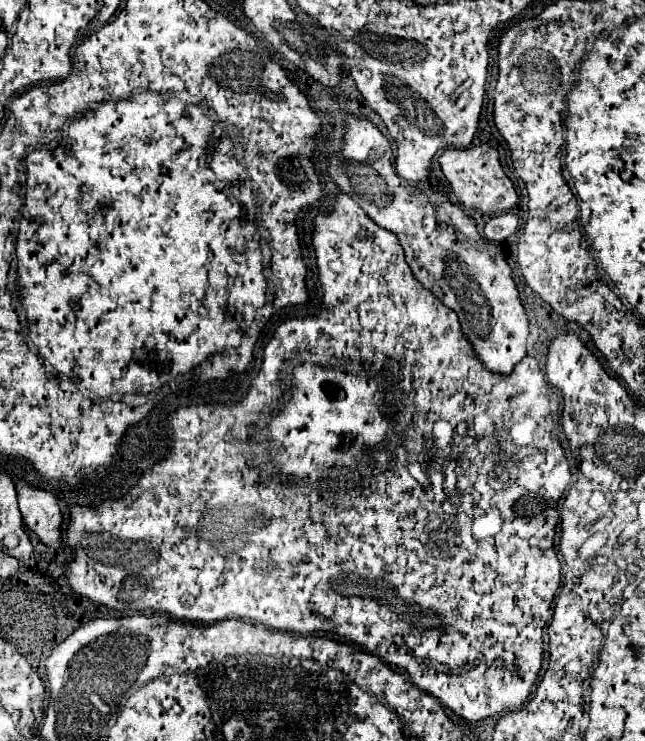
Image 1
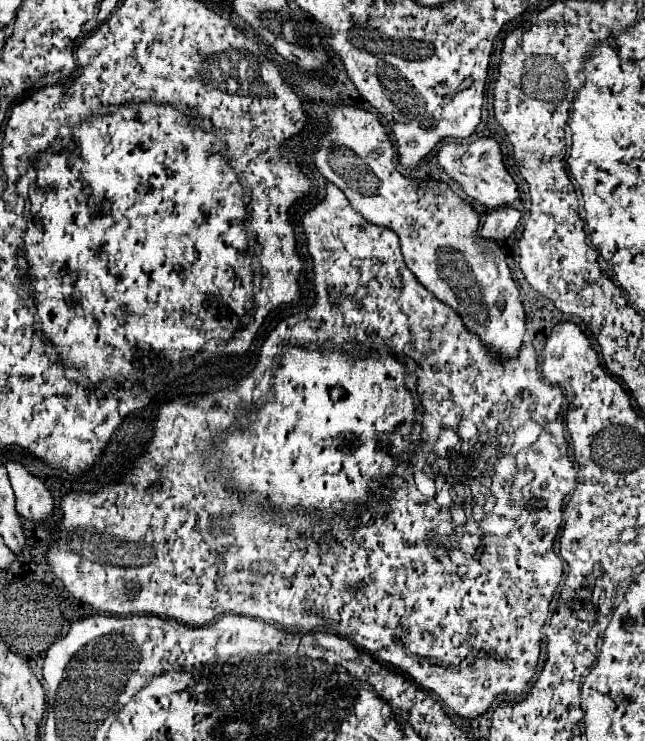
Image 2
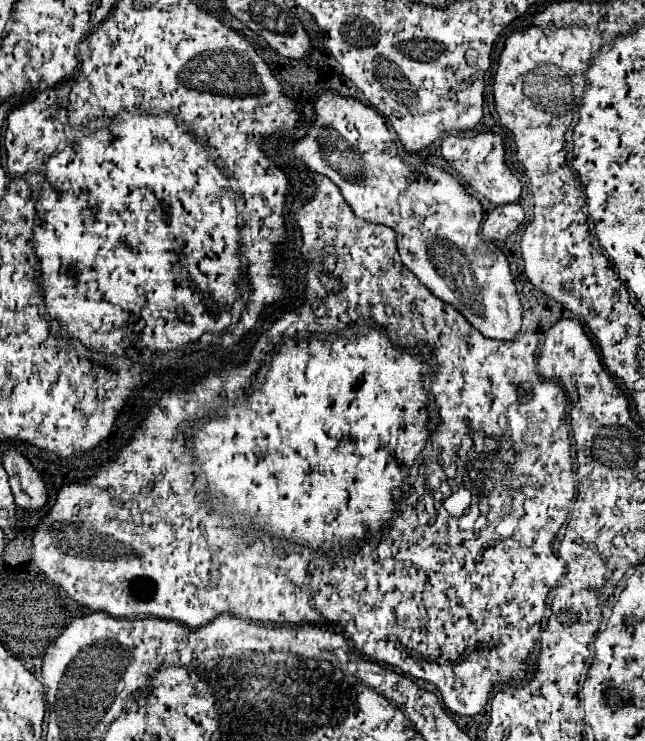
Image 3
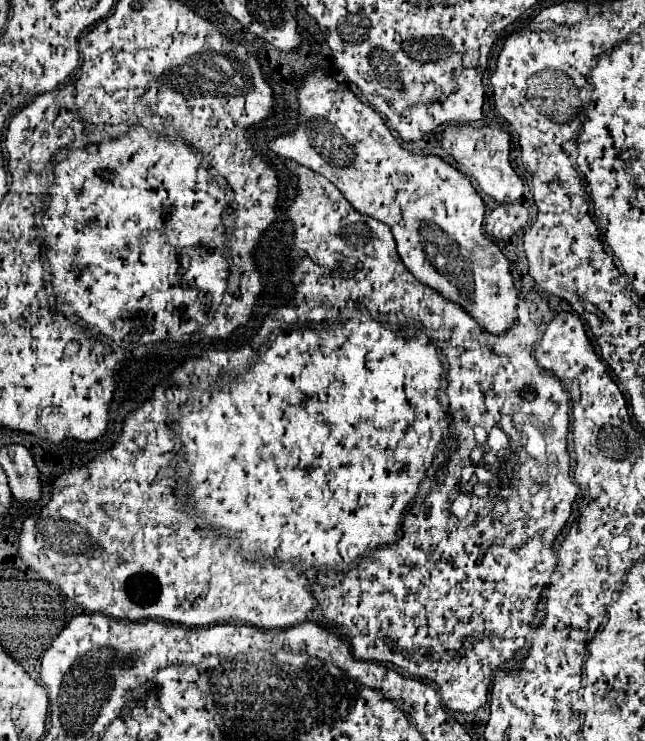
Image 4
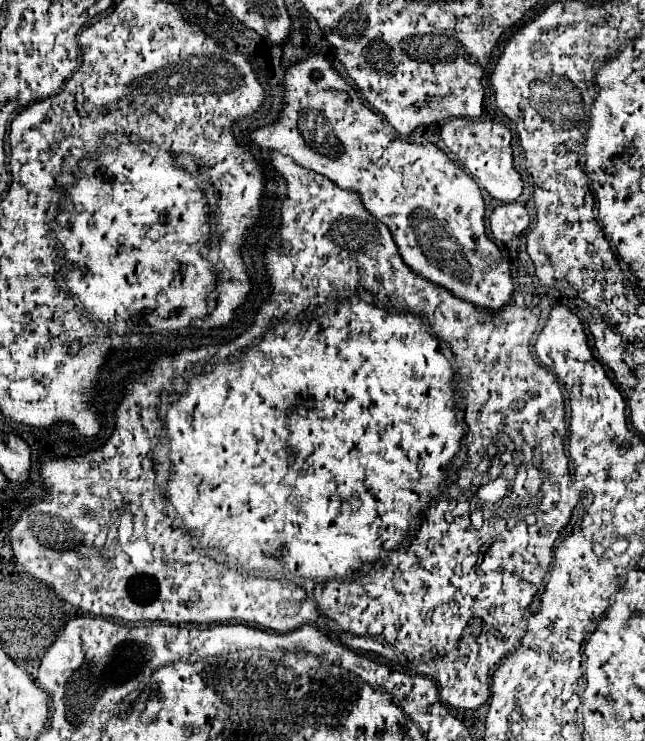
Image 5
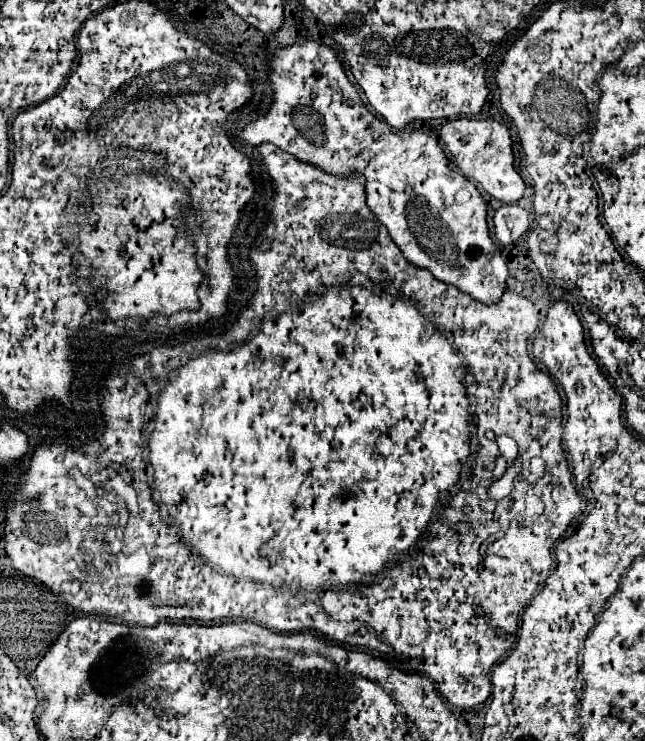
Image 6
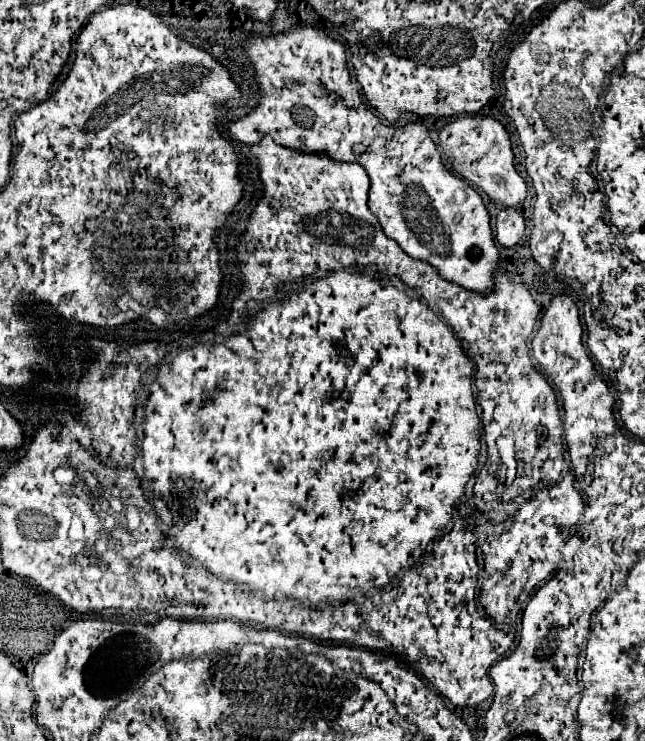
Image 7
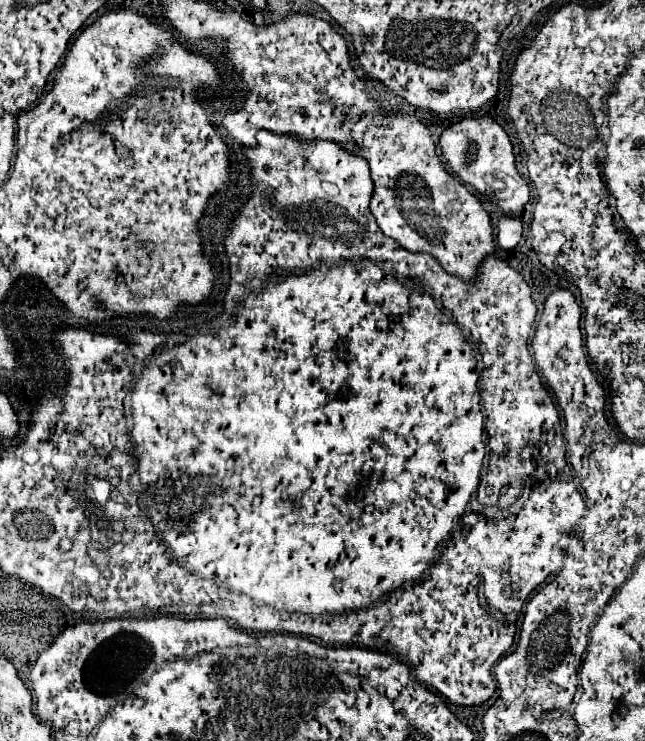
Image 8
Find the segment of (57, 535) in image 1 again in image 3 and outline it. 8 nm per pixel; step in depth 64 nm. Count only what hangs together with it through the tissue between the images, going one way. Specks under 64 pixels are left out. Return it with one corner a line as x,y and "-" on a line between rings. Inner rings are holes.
8,450
2,456
2,464
8,472
10,486
16,498
16,506
24,512
38,512
48,502
46,486
40,474
32,468
32,464
18,450

